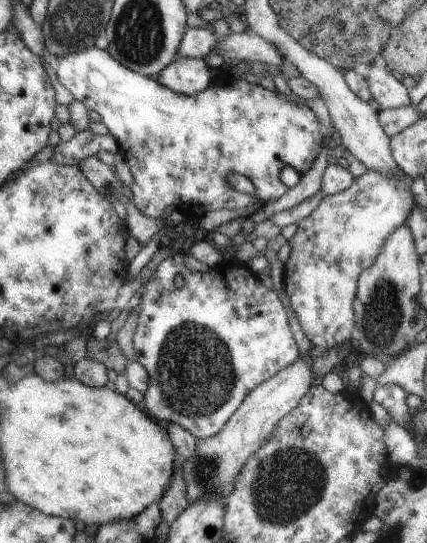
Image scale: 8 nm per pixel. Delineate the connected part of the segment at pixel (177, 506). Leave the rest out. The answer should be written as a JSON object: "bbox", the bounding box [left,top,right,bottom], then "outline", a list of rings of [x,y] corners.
{"bbox":[157,460,189,525],"outline":[[[177,460],[173,465],[169,485],[167,485],[167,489],[163,491],[163,495],[159,497],[157,503],[162,520],[170,525],[188,504],[189,501],[187,501],[185,494],[185,479],[183,479],[183,471],[181,471],[181,460]]]}

